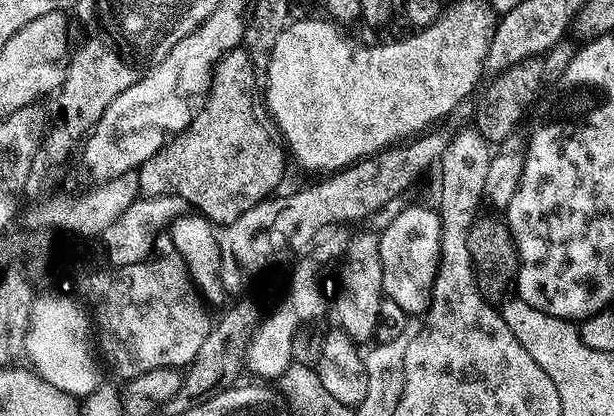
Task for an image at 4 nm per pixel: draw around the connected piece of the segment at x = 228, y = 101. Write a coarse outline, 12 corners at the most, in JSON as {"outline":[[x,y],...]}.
{"outline":[[228,53],[195,120],[140,166],[225,226],[275,195],[285,151]]}

